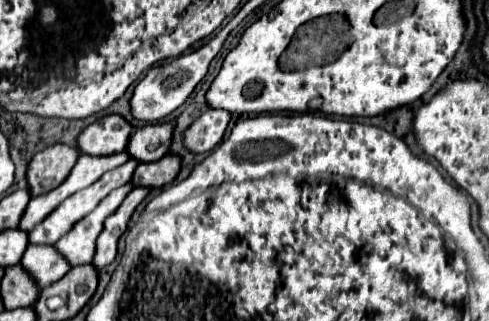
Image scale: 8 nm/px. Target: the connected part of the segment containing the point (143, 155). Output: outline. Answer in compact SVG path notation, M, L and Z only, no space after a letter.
M148 124L144 128L138 128L126 144L126 152L130 158L136 158L138 162L156 162L160 160L172 140L172 128L174 124Z

